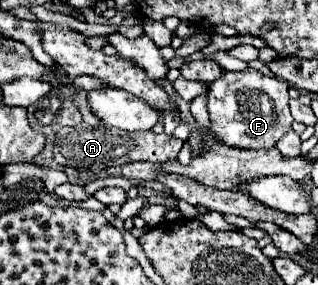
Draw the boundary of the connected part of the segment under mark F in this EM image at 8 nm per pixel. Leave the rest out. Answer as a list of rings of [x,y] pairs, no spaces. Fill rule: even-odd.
[[[256,70],[224,72],[210,84],[208,90],[210,130],[220,142],[234,148],[272,148],[292,128],[288,108],[288,84],[274,76],[264,76]],[[240,96],[240,102],[238,102]]]

